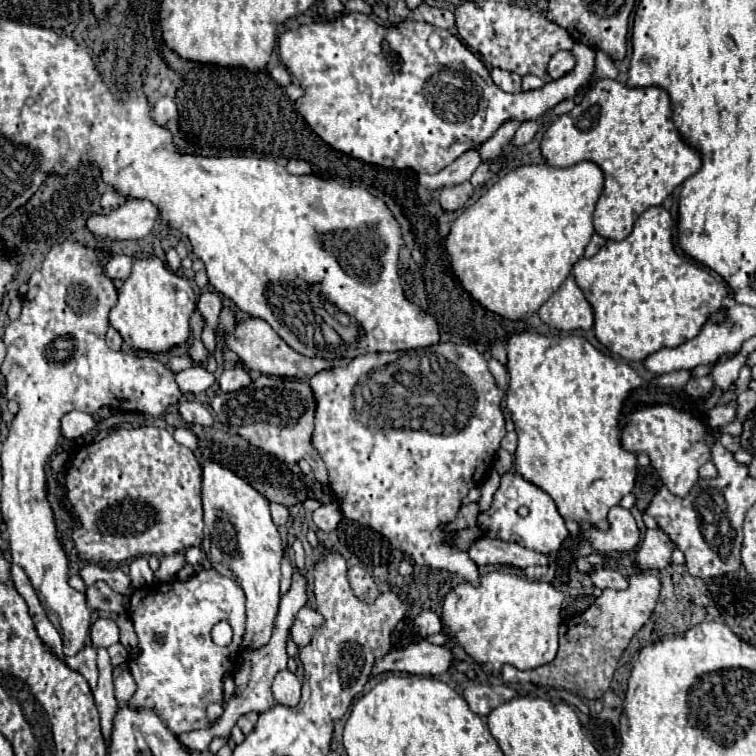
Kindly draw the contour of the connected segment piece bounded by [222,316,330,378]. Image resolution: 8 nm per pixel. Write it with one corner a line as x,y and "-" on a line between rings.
244,316
236,320
236,326
228,332
224,332
222,338
224,346
232,352
236,352
242,360
242,364
256,374
272,374
272,376
288,376
288,378
312,378
320,370
330,368
330,362
322,358
308,358
298,352
294,352
272,328
260,318

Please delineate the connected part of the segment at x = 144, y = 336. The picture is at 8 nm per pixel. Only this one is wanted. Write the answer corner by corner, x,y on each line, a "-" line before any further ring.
136,252
132,260
132,274
118,290
118,304
110,310
110,324
134,350
166,352
168,348
188,340
188,318
194,310
196,296
188,280
172,274
158,256

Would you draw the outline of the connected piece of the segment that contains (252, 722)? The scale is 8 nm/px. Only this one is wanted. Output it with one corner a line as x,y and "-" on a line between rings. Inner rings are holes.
250,712
250,714
244,714
240,720
238,720
238,728
244,732
244,734
250,734
254,730
258,722
258,714
256,712

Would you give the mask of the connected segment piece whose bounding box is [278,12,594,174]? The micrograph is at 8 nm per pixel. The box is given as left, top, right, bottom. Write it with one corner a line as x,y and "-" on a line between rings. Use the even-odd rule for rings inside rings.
344,12
332,22
308,24
300,26
298,30
284,32
278,40
278,46
280,62
290,70
290,74
304,90
304,96
296,100
294,107
326,144
368,164
396,170
414,170
418,174
440,172
444,166
460,158
464,150
472,150
472,146
482,146
486,140
490,140
496,130
508,120
528,122
540,118
548,108
554,108
558,102
572,98
576,90
588,84
594,74
594,50
576,42
572,54
576,56
578,64
570,74
548,82
544,88
538,90
508,94
492,82
486,66
448,30
440,30
426,22
410,20
400,22
398,26
382,28
370,16
358,12
-
432,32
442,36
440,50
432,50
428,46
428,38
-
382,40
388,40
390,50
398,56
400,70
396,70
394,66
394,62
398,62
396,58
386,58

